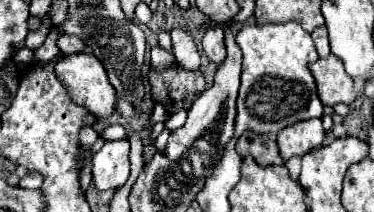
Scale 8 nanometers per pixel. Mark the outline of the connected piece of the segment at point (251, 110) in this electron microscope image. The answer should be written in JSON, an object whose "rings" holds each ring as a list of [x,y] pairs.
{"rings":[[[296,22],[286,24],[252,24],[244,26],[236,42],[242,50],[242,84],[238,94],[238,118],[236,118],[236,136],[240,136],[244,130],[254,130],[258,134],[278,134],[288,124],[296,124],[306,118],[322,118],[322,102],[316,92],[314,76],[308,70],[308,64],[318,58],[318,52],[314,48],[312,36],[300,28]]]}

